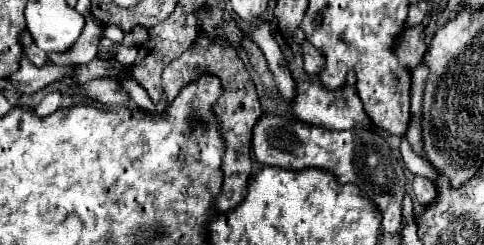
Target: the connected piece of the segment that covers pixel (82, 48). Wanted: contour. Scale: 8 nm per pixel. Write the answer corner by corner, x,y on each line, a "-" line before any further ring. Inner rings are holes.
83,26
77,42
63,54
49,54
49,62
57,66
79,66
89,64
97,56
97,44
101,40
103,26

